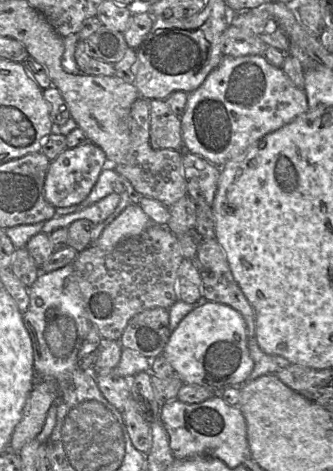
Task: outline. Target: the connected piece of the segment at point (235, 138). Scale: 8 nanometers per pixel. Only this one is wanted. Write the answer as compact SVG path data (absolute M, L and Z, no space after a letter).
M224 55L203 83L188 95L186 108L181 116L183 149L222 167L226 162L240 157L265 135L290 123L308 109L305 90L296 87L283 70L270 64L264 55Z

